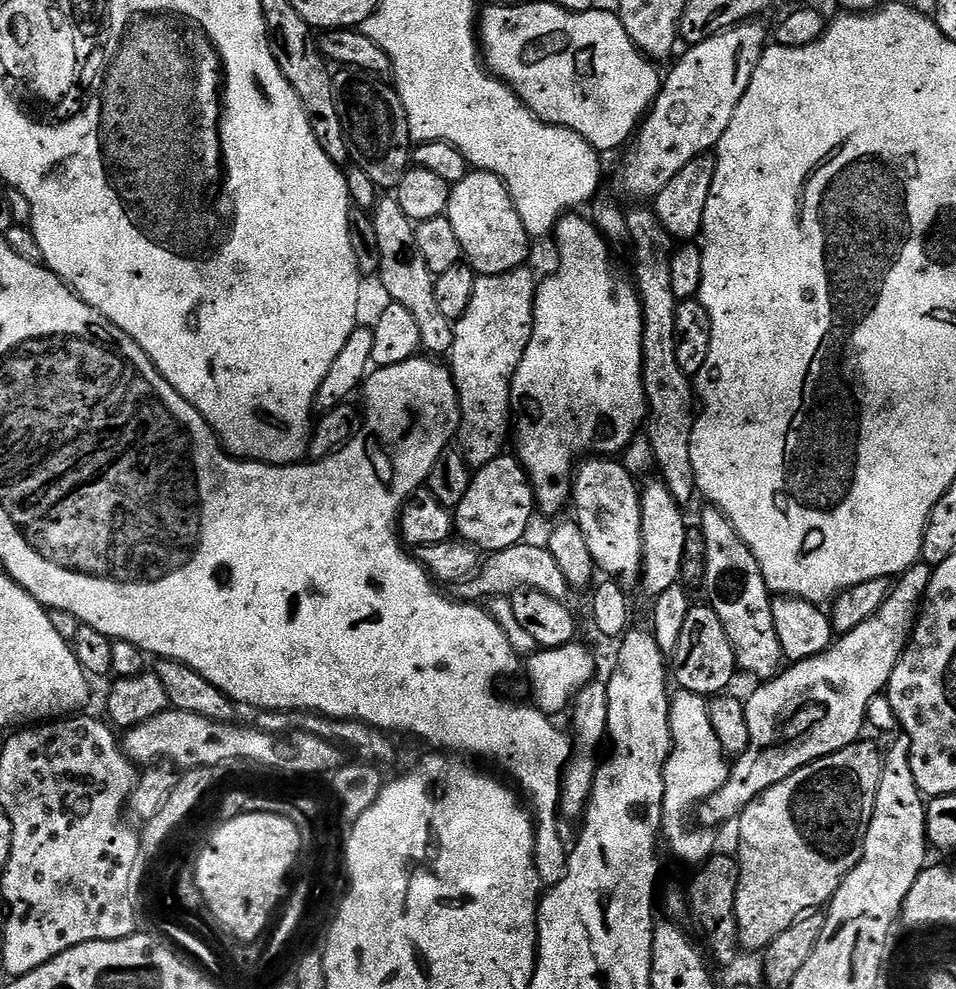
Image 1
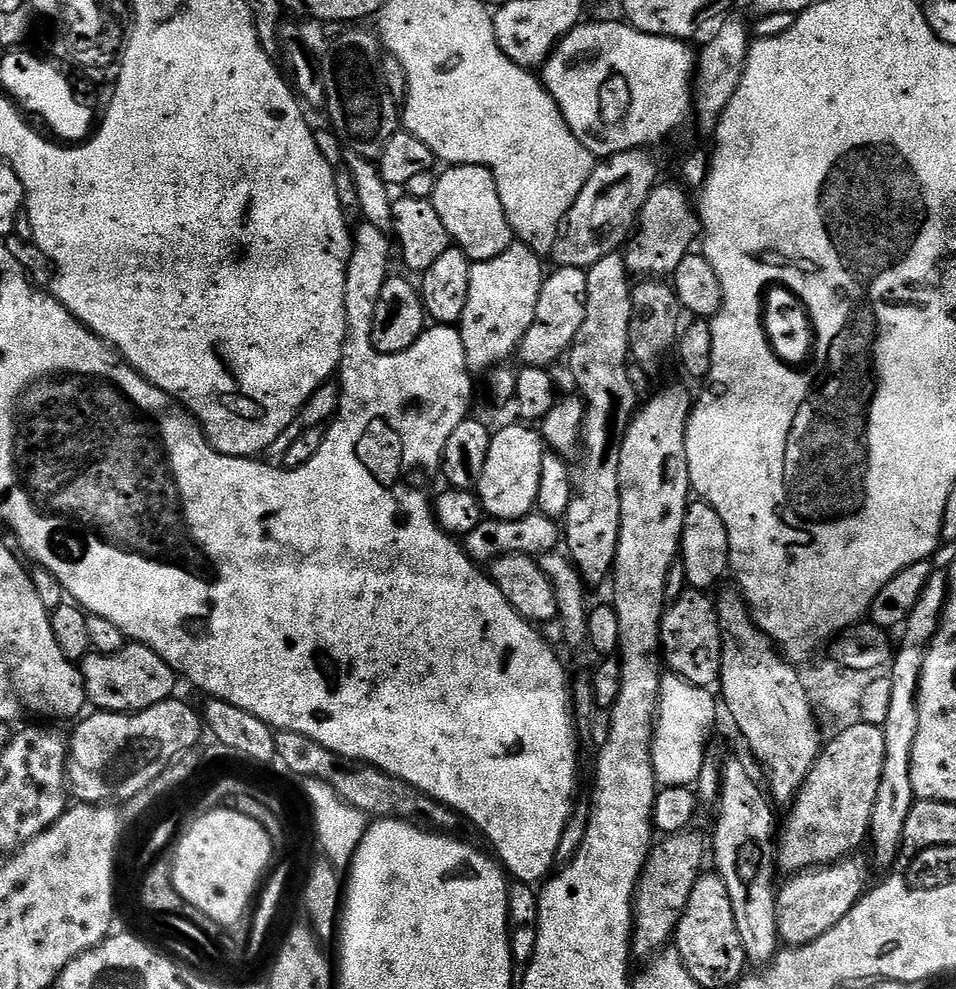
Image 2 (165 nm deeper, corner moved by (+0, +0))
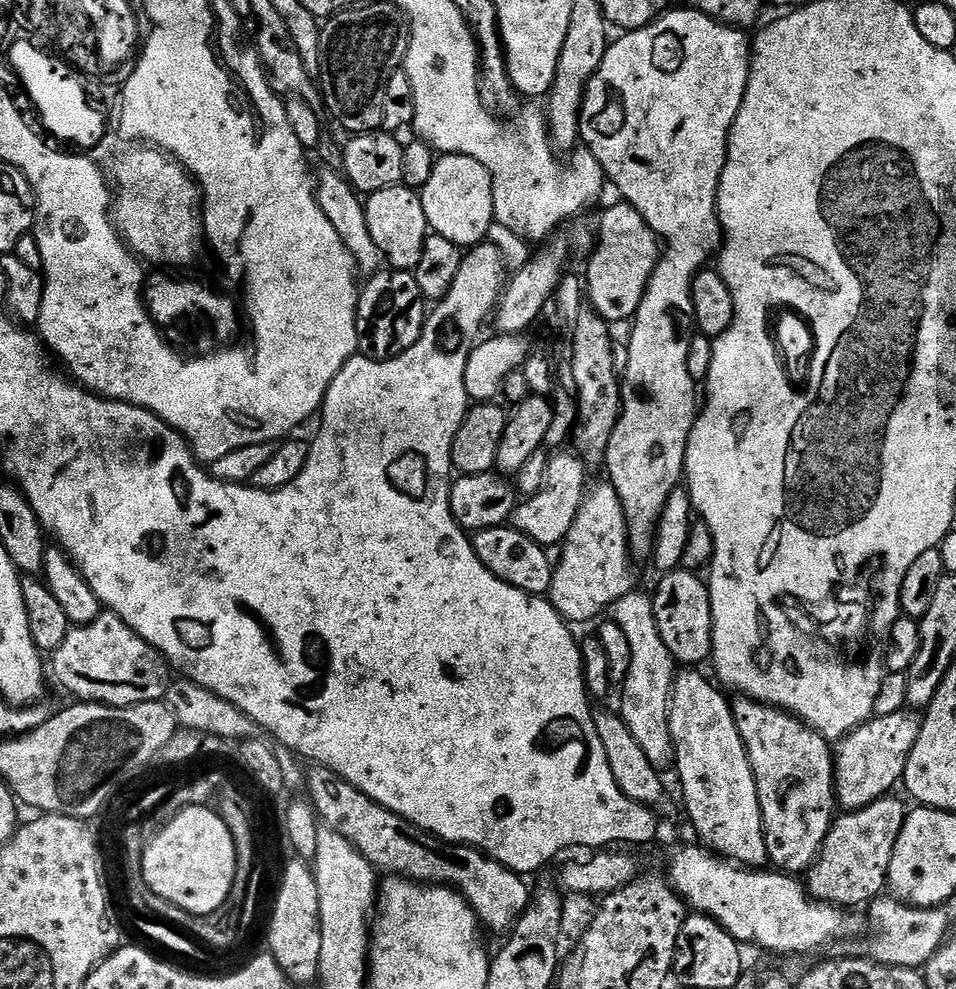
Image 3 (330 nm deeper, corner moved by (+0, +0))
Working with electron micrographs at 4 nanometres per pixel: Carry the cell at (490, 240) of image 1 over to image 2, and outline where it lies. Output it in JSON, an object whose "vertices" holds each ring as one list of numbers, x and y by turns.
{"vertices":[[457,164,443,170,437,175,430,199,434,210,438,210,438,218,442,218,442,226,446,226,449,241,473,262,498,258,514,237,506,210,502,210,502,198,498,198,494,174,477,164]]}

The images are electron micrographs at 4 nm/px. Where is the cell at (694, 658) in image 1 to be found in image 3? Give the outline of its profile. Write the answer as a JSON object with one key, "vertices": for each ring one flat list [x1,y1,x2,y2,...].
{"vertices":[[677,570,659,577,656,592,651,593,654,606,654,622,658,622,658,634,666,642,666,650,680,666,700,666,712,655,712,607,707,583,695,571]]}

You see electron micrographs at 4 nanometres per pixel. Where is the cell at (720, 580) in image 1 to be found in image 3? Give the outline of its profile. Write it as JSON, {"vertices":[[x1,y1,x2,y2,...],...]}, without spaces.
{"vertices":[[736,698,731,701,734,722,738,726,738,734,742,734,742,742,748,751,750,766,754,770,754,782,758,786,758,802,762,810,762,822,764,823,764,837,766,838,766,850,768,858,773,869,779,870,785,874,804,874,816,863,820,857,822,846,826,842,826,834,830,830,834,817,838,812,838,801,836,799,836,766,834,763,833,745,821,734,814,731,808,724,804,723,798,717,790,712,785,712,783,708,773,708,771,704,761,704,759,700,750,700,747,698]]}

